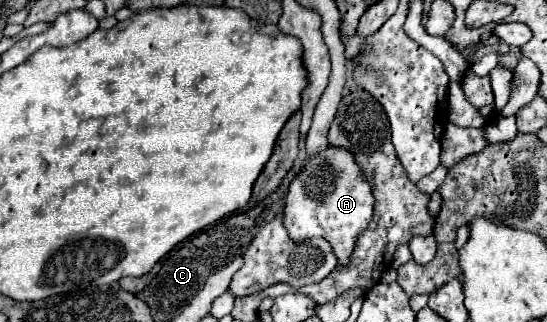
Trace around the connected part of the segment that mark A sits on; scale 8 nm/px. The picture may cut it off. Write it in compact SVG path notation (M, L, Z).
M328 146L306 166L302 166L292 180L284 206L284 226L294 240L306 240L314 236L326 238L334 248L338 264L346 264L354 250L356 234L368 226L372 210L372 188L362 176L360 166L354 162L354 156L348 150L336 150Z

